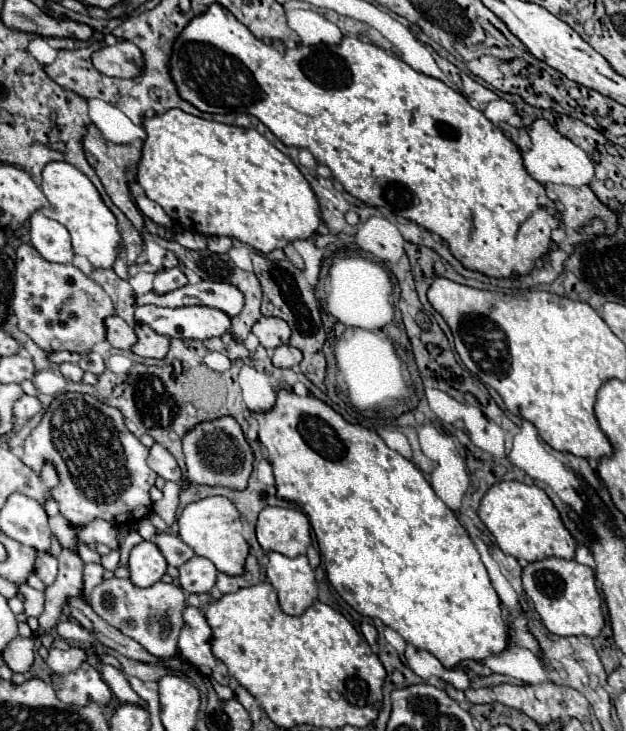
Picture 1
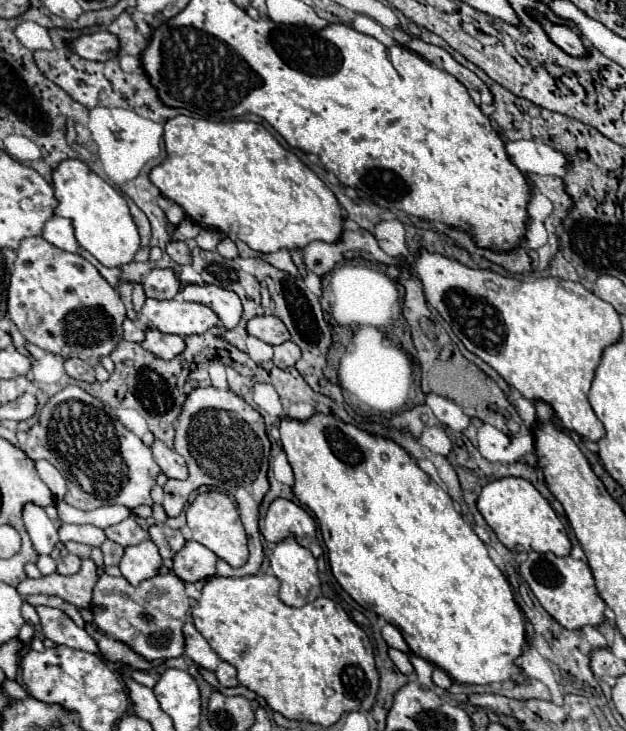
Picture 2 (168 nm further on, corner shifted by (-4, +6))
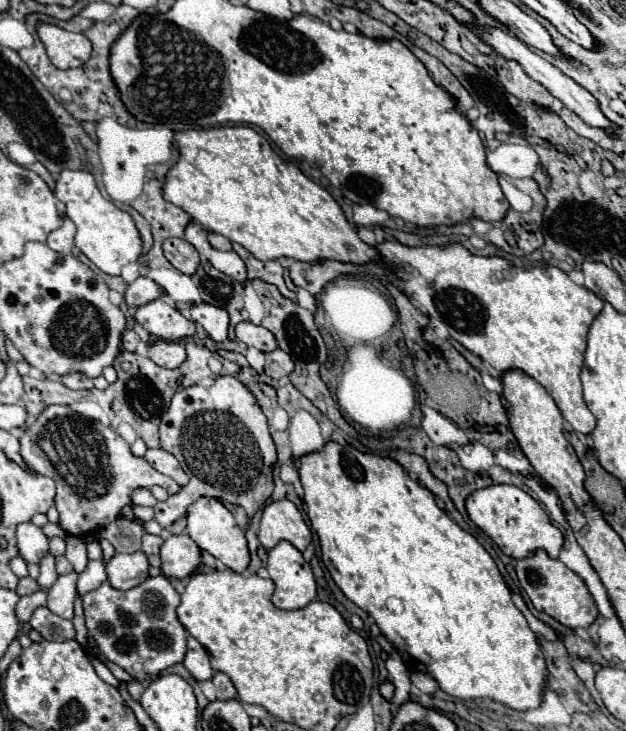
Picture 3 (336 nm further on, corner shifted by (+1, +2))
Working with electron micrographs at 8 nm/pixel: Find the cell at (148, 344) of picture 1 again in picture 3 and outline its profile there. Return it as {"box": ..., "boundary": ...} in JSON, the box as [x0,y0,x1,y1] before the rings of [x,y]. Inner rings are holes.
{"box":[149,341,185,369],"boundary":[[[155,341],[149,345],[149,359],[157,363],[159,367],[175,369],[185,361],[185,345],[183,343],[173,343],[173,341]]]}

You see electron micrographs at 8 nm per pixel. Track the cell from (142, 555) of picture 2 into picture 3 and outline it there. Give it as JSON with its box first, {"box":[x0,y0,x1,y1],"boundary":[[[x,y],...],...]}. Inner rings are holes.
{"box":[107,553,149,589],"boundary":[[[115,553],[107,565],[107,581],[115,589],[133,589],[149,577],[147,555],[137,553]]]}

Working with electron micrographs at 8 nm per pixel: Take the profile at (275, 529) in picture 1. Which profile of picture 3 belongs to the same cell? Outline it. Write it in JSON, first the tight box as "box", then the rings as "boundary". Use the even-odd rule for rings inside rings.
{"box":[259,499,311,551],"boundary":[[[287,499],[273,501],[263,509],[259,529],[259,541],[267,549],[275,547],[283,539],[295,545],[299,551],[305,551],[305,547],[311,543],[309,527],[305,525],[299,509]]]}

